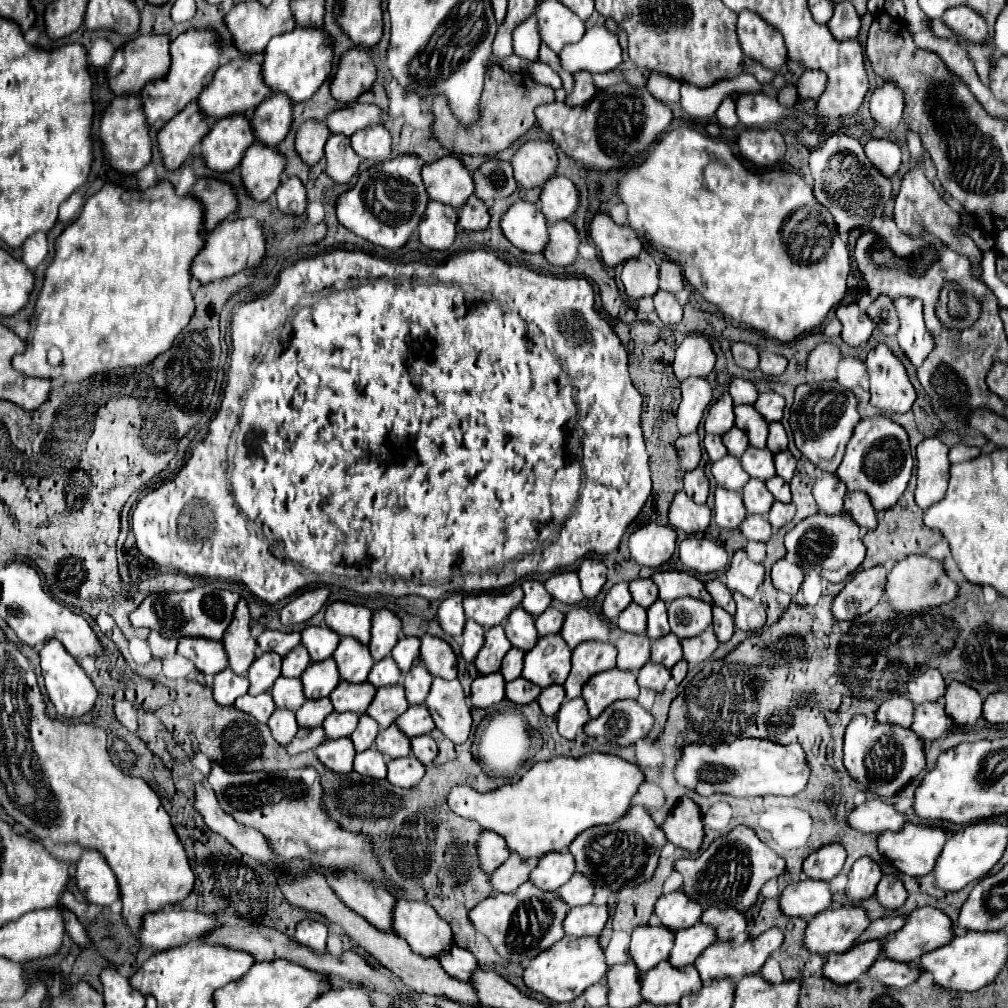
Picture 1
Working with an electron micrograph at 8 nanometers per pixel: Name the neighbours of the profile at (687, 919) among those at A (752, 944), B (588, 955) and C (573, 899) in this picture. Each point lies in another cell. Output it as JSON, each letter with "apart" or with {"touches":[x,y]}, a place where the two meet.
{"A":"apart","B":"apart","C":"apart"}

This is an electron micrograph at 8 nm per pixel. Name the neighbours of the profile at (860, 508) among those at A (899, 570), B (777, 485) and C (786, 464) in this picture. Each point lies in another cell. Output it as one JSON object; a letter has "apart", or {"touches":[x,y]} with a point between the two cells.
{"A":"apart","B":"apart","C":"apart"}

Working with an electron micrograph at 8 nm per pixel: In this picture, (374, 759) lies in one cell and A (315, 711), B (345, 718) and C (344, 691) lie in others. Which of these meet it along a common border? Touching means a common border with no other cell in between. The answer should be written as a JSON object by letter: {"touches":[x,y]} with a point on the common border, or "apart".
{"A":"apart","B":"apart","C":"apart"}

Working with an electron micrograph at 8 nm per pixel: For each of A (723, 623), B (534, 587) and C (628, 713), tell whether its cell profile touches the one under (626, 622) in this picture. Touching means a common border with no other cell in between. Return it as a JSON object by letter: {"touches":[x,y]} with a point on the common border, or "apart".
{"A":"apart","B":"apart","C":"apart"}

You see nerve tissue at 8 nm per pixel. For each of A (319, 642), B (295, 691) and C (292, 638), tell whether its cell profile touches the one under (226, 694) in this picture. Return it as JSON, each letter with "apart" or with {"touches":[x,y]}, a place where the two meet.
{"A":"apart","B":"apart","C":"apart"}

